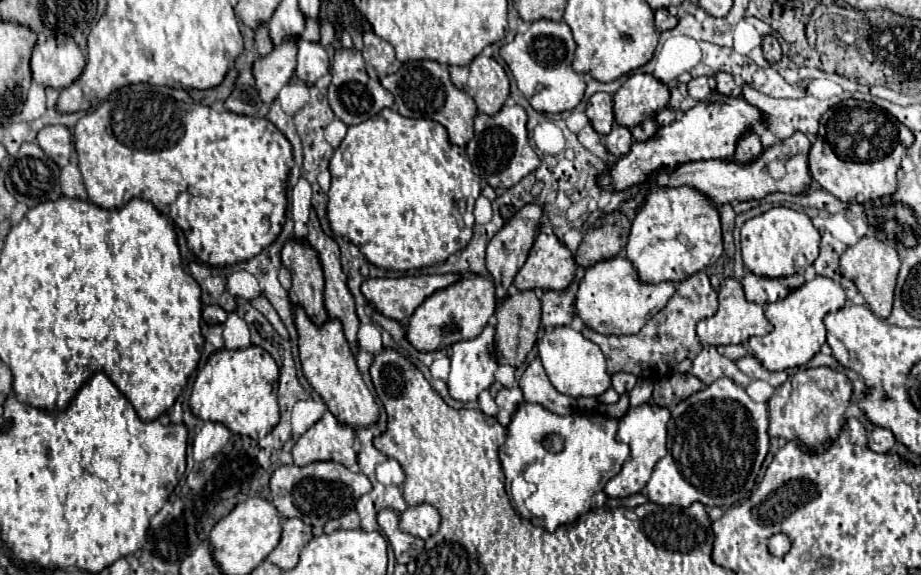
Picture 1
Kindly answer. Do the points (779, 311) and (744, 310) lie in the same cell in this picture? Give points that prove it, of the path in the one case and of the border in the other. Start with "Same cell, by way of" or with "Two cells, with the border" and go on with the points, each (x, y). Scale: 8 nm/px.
Two cells, with the border (746, 345), (751, 337), (765, 336), (773, 331), (773, 324), (767, 319), (764, 306)

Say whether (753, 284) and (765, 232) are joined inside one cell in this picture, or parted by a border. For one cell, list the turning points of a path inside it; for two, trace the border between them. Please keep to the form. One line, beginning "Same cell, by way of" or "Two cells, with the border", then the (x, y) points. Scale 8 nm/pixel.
Two cells, with the border (746, 270), (751, 271), (751, 273), (755, 273), (755, 275), (772, 278), (790, 277), (791, 275), (803, 274)

